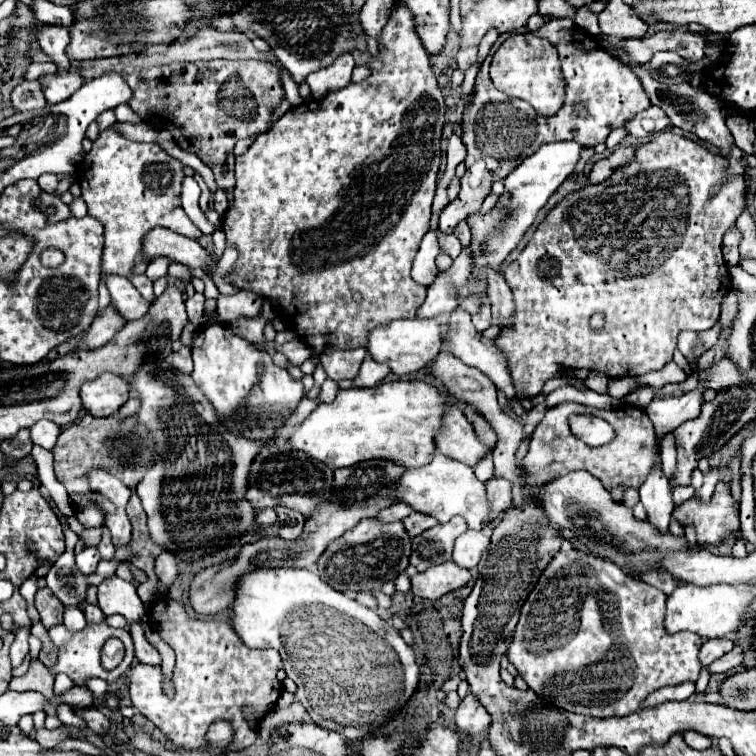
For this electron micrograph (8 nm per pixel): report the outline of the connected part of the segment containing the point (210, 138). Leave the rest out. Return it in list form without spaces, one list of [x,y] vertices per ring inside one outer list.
[[[265,60],[173,62],[125,74],[133,90],[129,106],[151,126],[169,128],[179,148],[195,152],[215,174],[221,190],[235,186],[233,146],[241,138],[257,138],[273,126],[273,110],[283,100],[281,68]]]

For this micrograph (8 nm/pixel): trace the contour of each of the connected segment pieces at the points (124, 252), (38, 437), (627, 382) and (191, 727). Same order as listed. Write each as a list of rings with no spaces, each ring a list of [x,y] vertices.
[[[115,126],[105,128],[93,142],[93,148],[83,156],[81,168],[77,170],[81,196],[89,208],[89,216],[95,216],[105,226],[102,278],[98,288],[99,311],[110,304],[110,294],[105,286],[105,276],[109,274],[129,278],[147,302],[153,300],[151,280],[145,274],[133,272],[135,260],[143,250],[143,238],[149,230],[155,226],[167,226],[189,238],[201,236],[201,230],[181,208],[179,194],[183,176],[183,164],[171,158],[161,146],[127,140]]]
[[[41,420],[29,430],[31,430],[31,442],[37,444],[37,446],[43,446],[47,450],[51,450],[55,446],[57,436],[61,434],[61,426],[57,426],[51,420]]]
[[[615,378],[615,380],[609,380],[609,394],[615,396],[615,398],[621,398],[621,394],[627,396],[631,390],[637,390],[637,388],[651,388],[653,392],[657,392],[653,386],[641,384],[637,378]]]
[[[165,596],[165,604],[163,608],[157,608],[157,602],[153,604],[153,608],[149,610],[151,622],[155,632],[175,650],[177,654],[177,662],[171,674],[171,684],[173,684],[173,696],[167,696],[163,690],[163,672],[161,666],[151,666],[151,664],[135,664],[129,672],[131,676],[131,702],[133,706],[145,716],[149,718],[165,736],[167,740],[171,740],[177,748],[193,752],[193,750],[205,750],[207,740],[205,734],[209,730],[209,726],[223,718],[233,726],[233,740],[225,750],[243,750],[247,746],[251,746],[257,738],[257,730],[251,726],[251,722],[245,718],[243,710],[251,708],[253,716],[257,720],[261,720],[267,712],[271,712],[283,692],[283,684],[277,680],[277,672],[283,668],[281,656],[277,650],[267,648],[267,650],[251,650],[247,648],[241,638],[237,636],[237,632],[233,630],[233,624],[229,618],[191,618],[183,606],[183,602]]]

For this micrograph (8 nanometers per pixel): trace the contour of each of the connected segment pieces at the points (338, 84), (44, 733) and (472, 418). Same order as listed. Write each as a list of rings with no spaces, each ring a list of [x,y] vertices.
[[[343,54],[343,58],[337,58],[337,62],[323,68],[321,72],[313,72],[311,80],[307,80],[307,84],[311,86],[311,96],[319,100],[331,92],[345,88],[351,80],[351,70],[353,70],[353,56]]]
[[[61,726],[57,730],[47,730],[47,728],[41,728],[41,730],[35,730],[35,740],[43,746],[43,748],[53,748],[57,742],[65,740],[69,736],[67,728]]]
[[[471,406],[465,408],[465,418],[473,424],[477,438],[481,438],[481,442],[485,442],[485,446],[489,446],[489,450],[491,450],[497,442],[497,436],[493,432],[493,428],[487,424],[487,420],[481,414],[477,414],[477,410],[473,410]]]

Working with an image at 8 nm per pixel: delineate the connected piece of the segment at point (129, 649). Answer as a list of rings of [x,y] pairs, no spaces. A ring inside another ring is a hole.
[[[107,622],[87,624],[87,626],[85,626],[83,630],[79,630],[79,632],[73,632],[73,630],[69,630],[65,624],[59,624],[59,626],[55,626],[55,628],[49,628],[47,634],[49,634],[49,640],[57,646],[57,662],[49,668],[49,672],[51,672],[53,676],[57,676],[59,672],[65,672],[69,678],[73,678],[73,682],[87,682],[87,680],[91,680],[91,678],[103,678],[103,680],[107,680],[109,684],[111,684],[111,682],[117,682],[117,680],[127,672],[131,666],[131,662],[133,662],[135,658],[133,640],[130,633],[124,628],[111,628]],[[111,637],[117,637],[122,641],[125,647],[125,654],[121,664],[119,664],[115,670],[105,672],[103,666],[101,666],[101,662],[99,662],[99,650],[101,650],[101,646],[105,644],[105,640]]]

